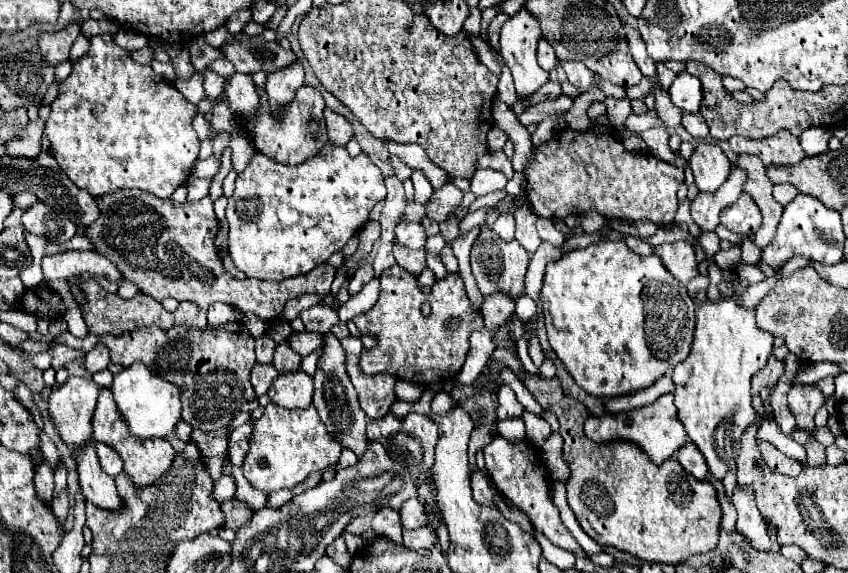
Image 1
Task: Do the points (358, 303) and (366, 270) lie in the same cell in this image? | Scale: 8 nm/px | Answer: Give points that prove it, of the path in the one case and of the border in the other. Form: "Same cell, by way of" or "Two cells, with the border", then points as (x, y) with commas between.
Two cells, with the border (350, 295), (356, 295), (367, 283), (369, 283), (369, 281), (371, 281), (374, 278), (374, 276)

